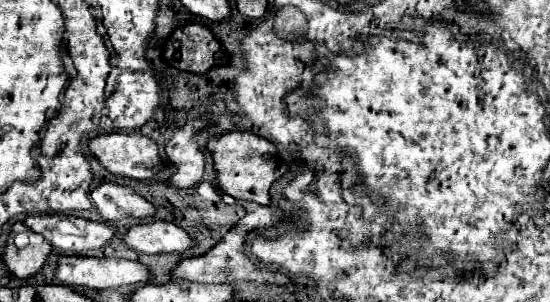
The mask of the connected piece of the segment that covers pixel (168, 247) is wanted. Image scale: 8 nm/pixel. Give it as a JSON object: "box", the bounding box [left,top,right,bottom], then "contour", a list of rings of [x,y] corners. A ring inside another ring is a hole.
{"box":[122,221,192,253],"contour":[[[168,221],[132,225],[122,241],[128,249],[134,249],[138,253],[184,253],[192,247],[190,235]]]}

